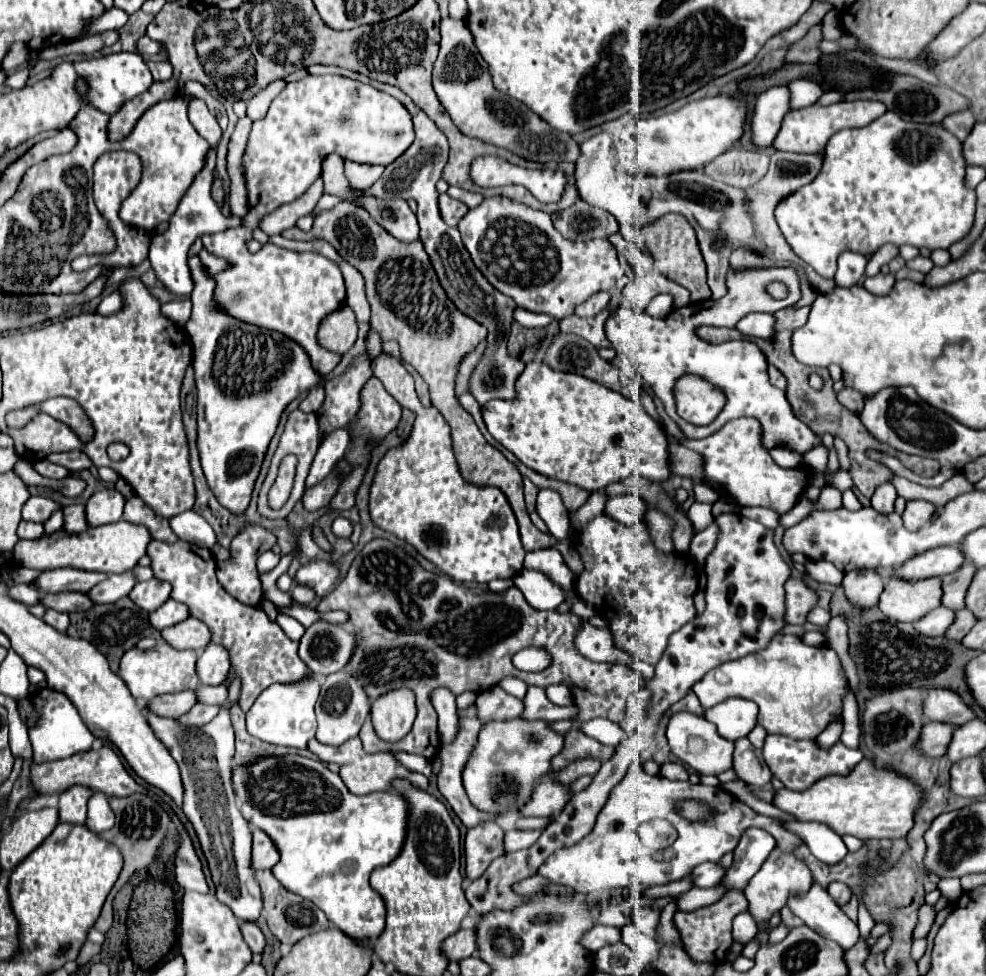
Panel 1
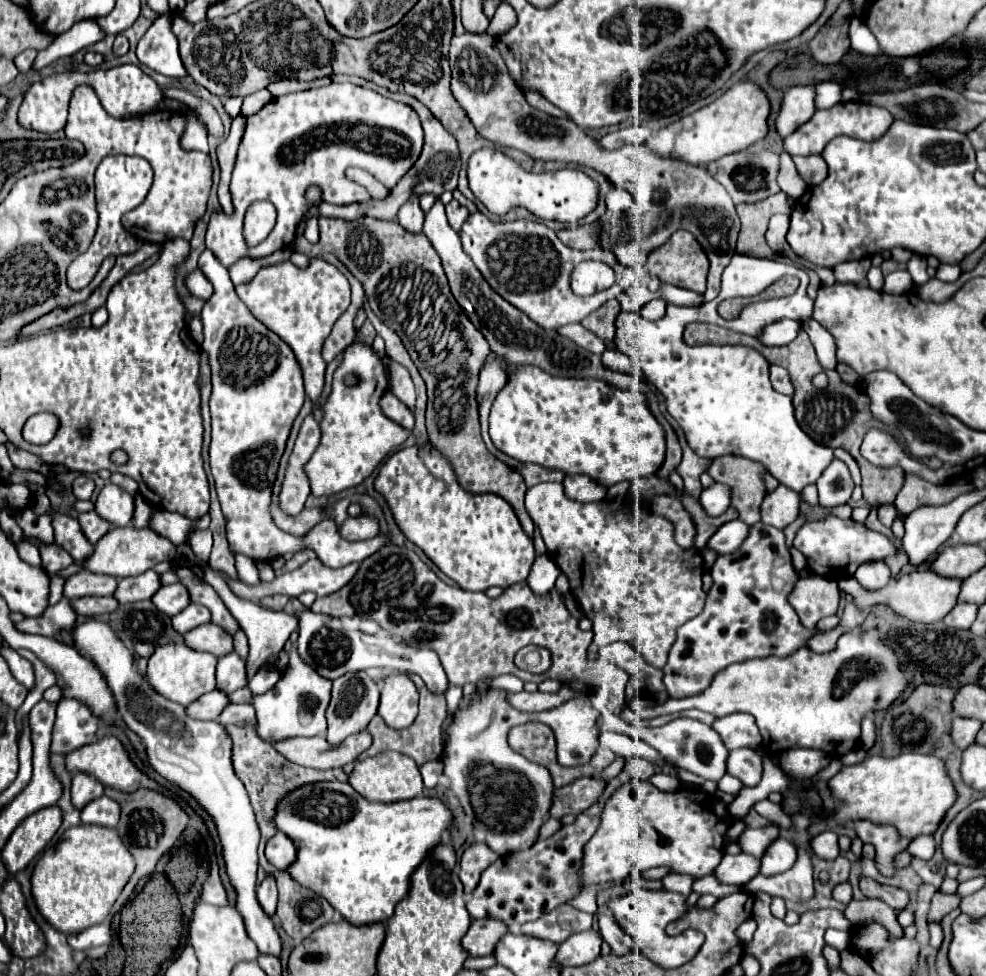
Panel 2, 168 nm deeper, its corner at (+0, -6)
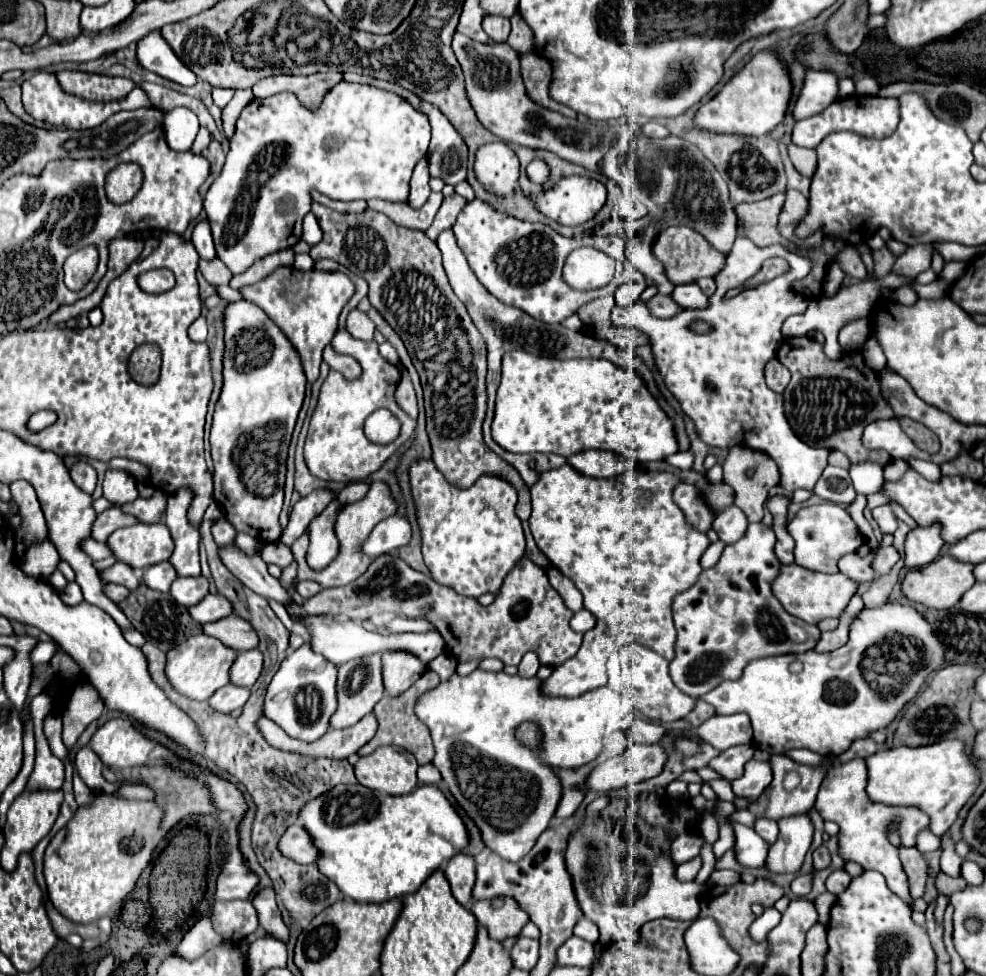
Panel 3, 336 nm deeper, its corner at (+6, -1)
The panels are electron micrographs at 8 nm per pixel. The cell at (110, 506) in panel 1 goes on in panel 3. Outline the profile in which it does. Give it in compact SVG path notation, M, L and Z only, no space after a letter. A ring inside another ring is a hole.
M108 469L104 477L104 497L116 505L134 501L138 497L136 489L136 479L128 471L118 471L118 469Z

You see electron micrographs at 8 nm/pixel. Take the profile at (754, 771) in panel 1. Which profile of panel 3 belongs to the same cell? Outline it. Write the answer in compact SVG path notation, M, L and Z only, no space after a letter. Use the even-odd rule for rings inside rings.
M736 745L714 757L708 763L708 767L712 767L720 777L734 781L744 773L744 765L752 759L752 755L754 755L752 745Z

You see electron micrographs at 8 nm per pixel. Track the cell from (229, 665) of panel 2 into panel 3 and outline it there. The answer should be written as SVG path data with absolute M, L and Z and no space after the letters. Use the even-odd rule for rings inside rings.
M260 649L242 651L230 669L230 681L234 685L252 687L262 673L262 665L264 665L264 655Z

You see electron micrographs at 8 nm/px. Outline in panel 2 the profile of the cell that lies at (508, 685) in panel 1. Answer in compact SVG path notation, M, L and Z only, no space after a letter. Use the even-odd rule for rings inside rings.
M506 674L506 676L494 678L492 684L490 684L490 688L494 688L494 690L504 690L504 692L520 692L520 690L524 688L524 684L522 684L522 680L518 680L516 676Z

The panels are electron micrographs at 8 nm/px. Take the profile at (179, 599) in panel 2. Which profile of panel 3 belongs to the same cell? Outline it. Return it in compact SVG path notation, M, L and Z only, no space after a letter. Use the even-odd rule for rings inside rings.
M200 575L200 577L178 577L172 583L170 595L178 603L192 607L194 603L200 603L200 599L204 599L208 595L208 579L204 575Z

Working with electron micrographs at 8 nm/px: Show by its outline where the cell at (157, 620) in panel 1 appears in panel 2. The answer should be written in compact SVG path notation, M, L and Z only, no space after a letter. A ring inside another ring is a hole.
M188 604L180 614L172 616L172 628L180 634L186 634L188 630L206 622L210 622L210 612L198 604Z

